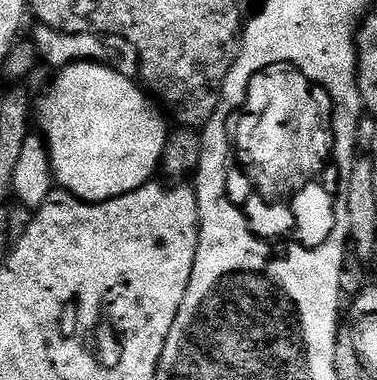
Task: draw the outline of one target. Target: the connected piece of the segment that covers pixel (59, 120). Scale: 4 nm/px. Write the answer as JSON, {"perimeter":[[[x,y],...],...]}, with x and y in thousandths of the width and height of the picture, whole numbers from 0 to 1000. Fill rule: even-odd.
{"perimeter":[[[207,161],[191,171],[175,171],[170,182],[154,184],[143,200],[146,205],[138,208],[135,226],[125,234],[125,247],[119,247],[106,266],[101,258],[98,266],[98,339],[114,368],[125,376],[125,405],[135,421],[135,447],[146,463],[149,489],[154,489],[159,500],[191,508],[191,513],[210,521],[212,529],[249,534],[257,529],[294,529],[305,518],[350,508],[379,487],[393,484],[393,479],[408,468],[401,463],[414,463],[422,421],[427,418],[427,397],[438,387],[448,347],[448,332],[432,321],[435,300],[430,295],[422,300],[419,292],[408,287],[414,279],[406,274],[403,258],[393,253],[350,205],[321,197],[308,182],[297,182],[294,174],[281,166]]]}

